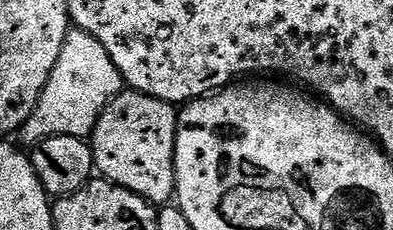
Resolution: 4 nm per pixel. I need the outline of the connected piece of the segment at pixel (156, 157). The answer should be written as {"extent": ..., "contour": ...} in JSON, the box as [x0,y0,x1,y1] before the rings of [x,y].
{"extent":[91,89,178,203],"contour":[[[122,89],[105,105],[97,127],[91,131],[96,173],[149,202],[168,203],[177,188],[177,169],[173,167],[173,161],[178,113],[178,107],[172,102],[140,94],[137,90]]]}

